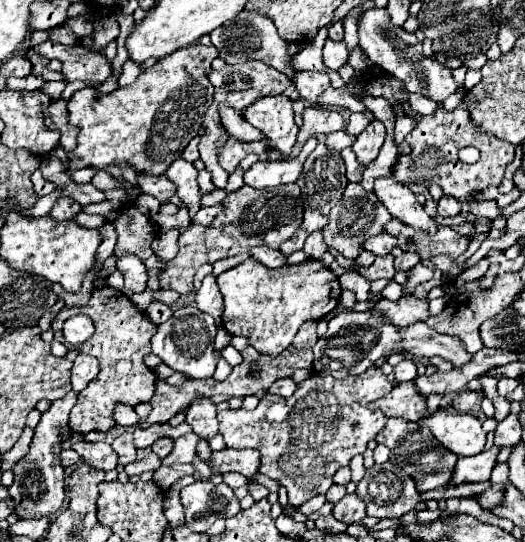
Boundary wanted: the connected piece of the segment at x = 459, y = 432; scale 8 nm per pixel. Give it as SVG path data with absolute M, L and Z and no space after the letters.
M439 409L437 413L421 419L433 437L453 451L455 455L477 455L485 447L485 431L481 421L469 413Z

